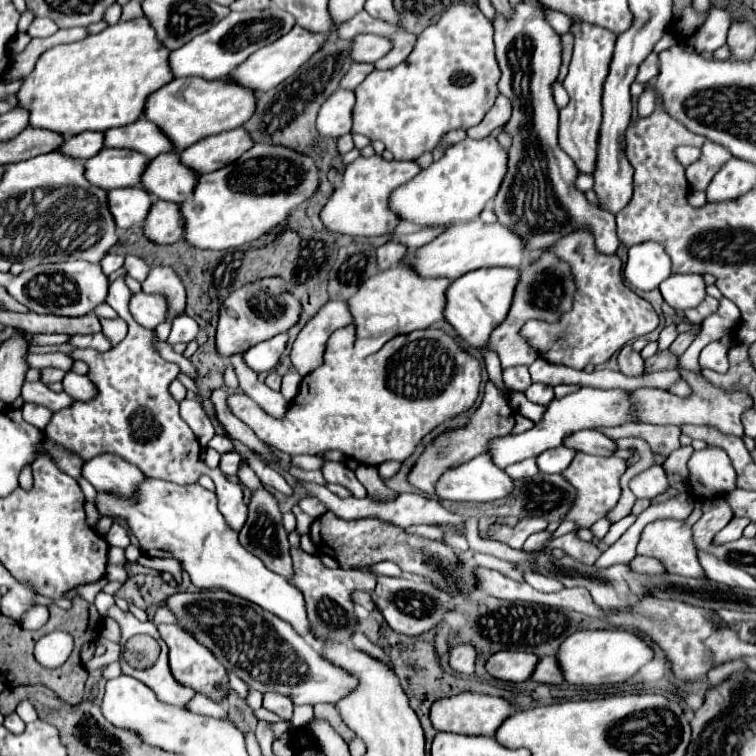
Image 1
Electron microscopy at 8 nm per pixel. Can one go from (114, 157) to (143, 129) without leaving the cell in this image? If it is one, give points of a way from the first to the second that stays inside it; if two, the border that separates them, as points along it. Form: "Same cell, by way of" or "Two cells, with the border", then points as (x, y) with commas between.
Two cells, with the border (105, 148), (137, 150), (138, 152), (145, 154), (148, 158), (151, 159)

